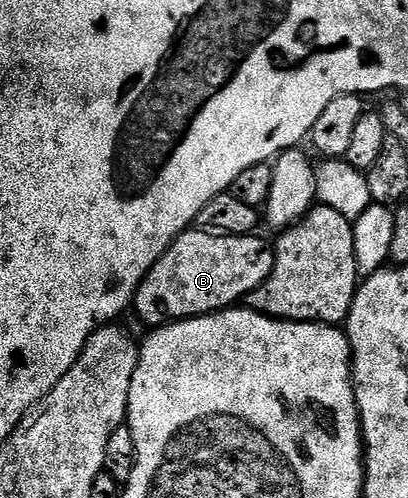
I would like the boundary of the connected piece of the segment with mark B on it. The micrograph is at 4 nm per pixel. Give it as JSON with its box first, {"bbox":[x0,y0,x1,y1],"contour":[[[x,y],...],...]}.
{"bbox":[132,229,275,329],"contour":[[[187,229],[182,232],[181,235],[175,239],[174,244],[170,246],[169,249],[158,258],[156,265],[152,265],[152,269],[144,277],[144,281],[138,286],[138,292],[134,294],[134,301],[132,304],[133,314],[138,314],[144,322],[147,323],[147,328],[157,329],[160,327],[165,327],[168,323],[176,323],[179,319],[197,319],[200,315],[213,315],[219,311],[225,311],[227,309],[233,308],[234,303],[237,301],[245,300],[246,296],[253,293],[255,289],[260,286],[260,284],[266,282],[266,279],[272,273],[274,268],[274,253],[275,248],[270,247],[265,243],[264,240],[258,239],[257,234],[253,235],[215,235],[213,231],[204,231],[201,229]]]}

